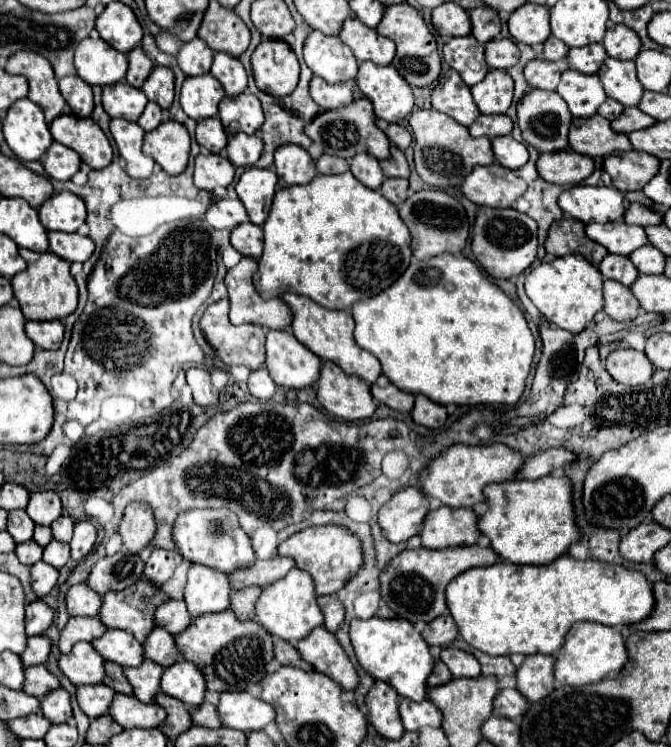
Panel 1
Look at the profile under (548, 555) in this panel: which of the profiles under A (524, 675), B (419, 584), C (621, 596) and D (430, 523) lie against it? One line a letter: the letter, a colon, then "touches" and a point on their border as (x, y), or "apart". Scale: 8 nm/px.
A: apart
B: touches (494, 552)
C: touches (536, 564)
D: touches (476, 526)

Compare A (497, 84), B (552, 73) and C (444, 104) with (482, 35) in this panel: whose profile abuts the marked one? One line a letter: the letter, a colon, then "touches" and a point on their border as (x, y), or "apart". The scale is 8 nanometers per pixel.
A: apart
B: apart
C: apart

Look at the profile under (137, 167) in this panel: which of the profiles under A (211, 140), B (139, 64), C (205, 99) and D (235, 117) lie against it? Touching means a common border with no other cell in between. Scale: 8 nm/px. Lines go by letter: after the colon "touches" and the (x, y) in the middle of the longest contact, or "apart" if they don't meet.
A: apart
B: apart
C: apart
D: apart

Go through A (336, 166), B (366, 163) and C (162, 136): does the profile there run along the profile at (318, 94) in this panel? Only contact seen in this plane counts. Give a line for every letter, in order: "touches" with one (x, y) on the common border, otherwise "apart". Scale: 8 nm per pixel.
A: apart
B: apart
C: apart

